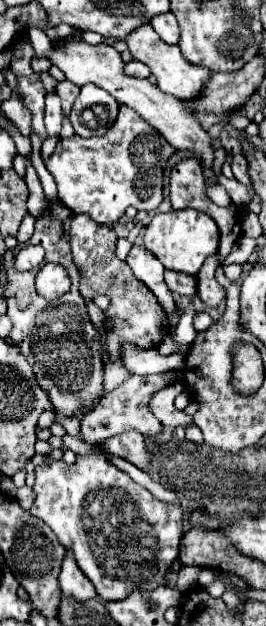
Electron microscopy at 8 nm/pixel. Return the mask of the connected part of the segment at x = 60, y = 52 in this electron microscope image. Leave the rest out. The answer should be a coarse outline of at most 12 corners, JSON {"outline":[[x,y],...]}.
{"outline":[[56,42],[48,60],[76,86],[96,84],[212,172],[212,138],[148,80],[124,74],[106,44]]}

